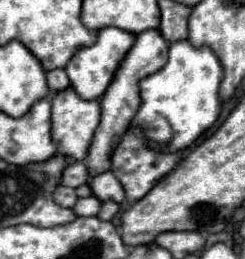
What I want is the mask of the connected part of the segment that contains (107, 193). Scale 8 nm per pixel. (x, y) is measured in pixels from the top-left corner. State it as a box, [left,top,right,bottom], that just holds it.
[91,171,125,203]

